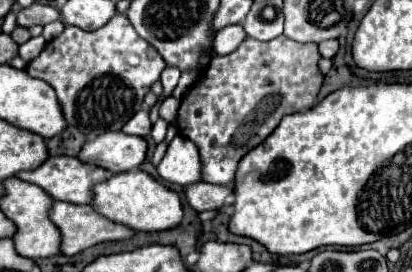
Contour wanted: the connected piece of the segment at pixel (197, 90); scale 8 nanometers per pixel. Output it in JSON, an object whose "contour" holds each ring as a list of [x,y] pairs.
{"contour":[[[285,35],[275,37],[273,41],[267,43],[247,37],[233,53],[211,57],[199,81],[195,81],[195,85],[191,85],[187,95],[181,99],[177,121],[179,135],[191,139],[199,149],[203,161],[203,181],[231,187],[235,183],[239,161],[275,131],[281,117],[289,113],[299,113],[315,105],[317,93],[323,85],[319,59],[321,53],[317,43],[297,43],[287,39]]]}

